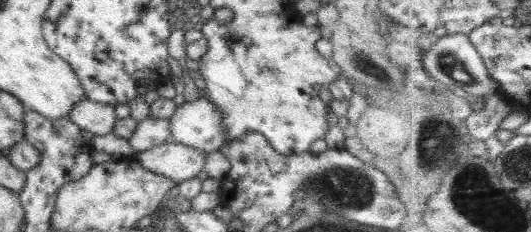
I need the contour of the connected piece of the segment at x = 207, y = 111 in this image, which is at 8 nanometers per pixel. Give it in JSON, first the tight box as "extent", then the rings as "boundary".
{"extent":[168,97,226,154],"boundary":[[[200,97],[196,101],[177,105],[168,120],[173,142],[177,142],[179,145],[187,145],[187,147],[201,150],[201,153],[209,154],[219,150],[226,143],[226,127],[222,124],[222,113],[209,98]]]}

